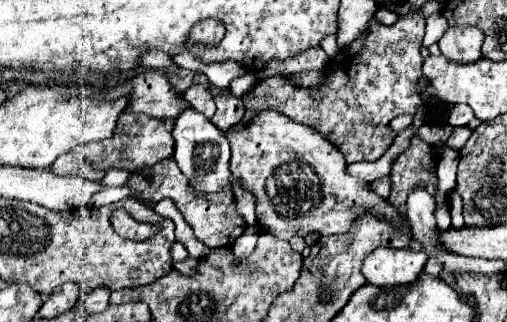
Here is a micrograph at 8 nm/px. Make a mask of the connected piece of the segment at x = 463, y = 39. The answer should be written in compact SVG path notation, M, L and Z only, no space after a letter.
M456 26L446 30L438 46L448 60L460 64L472 64L482 58L482 50L480 50L482 42L484 42L484 34L476 26L466 26L466 28Z

